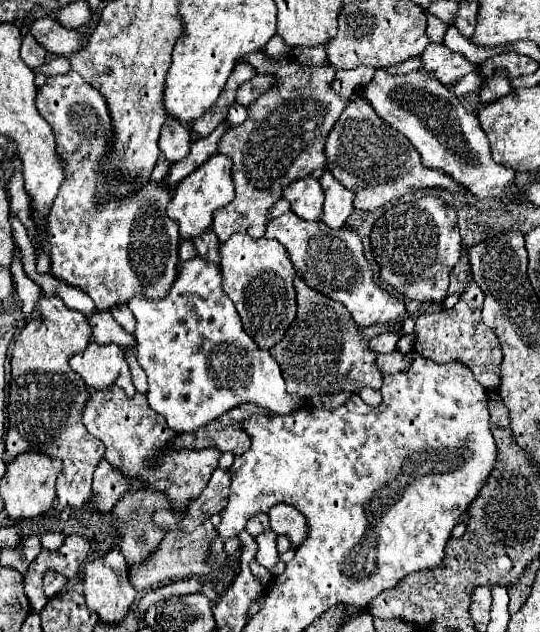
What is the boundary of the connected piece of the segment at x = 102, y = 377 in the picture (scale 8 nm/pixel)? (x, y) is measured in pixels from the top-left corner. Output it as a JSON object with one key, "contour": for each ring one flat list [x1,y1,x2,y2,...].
{"contour":[[90,343,86,347,86,351,70,357,70,367,86,381,86,385,94,391,102,391,110,385,118,385,126,391,128,397,136,395,136,389,134,389,134,383,132,383,132,377,130,377,130,369,128,369,128,363,124,361,124,353,120,347,116,345,96,345,96,343]]}

